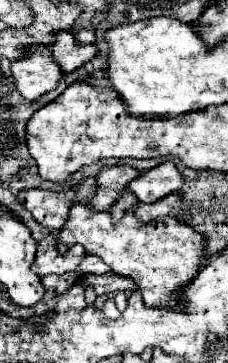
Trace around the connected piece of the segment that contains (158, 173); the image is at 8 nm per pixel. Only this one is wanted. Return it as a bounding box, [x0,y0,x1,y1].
[127,161,183,203]

